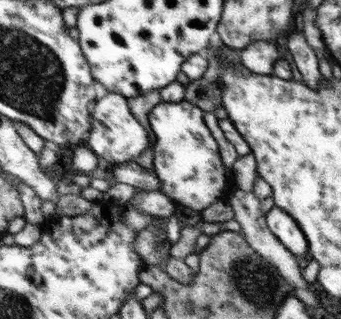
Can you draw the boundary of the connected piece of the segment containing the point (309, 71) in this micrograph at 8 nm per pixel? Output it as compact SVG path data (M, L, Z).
M294 29L287 39L288 49L291 51L294 58L294 65L297 65L298 71L302 75L302 81L318 91L320 89L320 83L323 81L322 73L318 68L318 57L314 50L308 45L306 39L304 39L303 31Z

